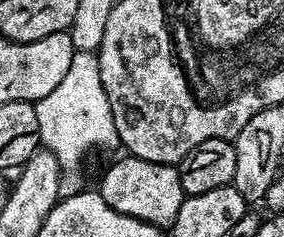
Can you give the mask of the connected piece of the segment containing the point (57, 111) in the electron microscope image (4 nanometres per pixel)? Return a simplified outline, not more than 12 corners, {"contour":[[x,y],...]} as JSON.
{"contour":[[77,51],[34,102],[60,198],[84,192],[87,152],[119,140],[98,56]]}

